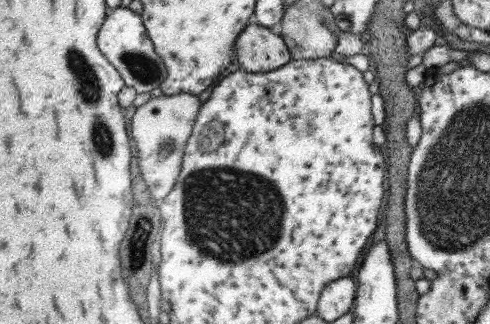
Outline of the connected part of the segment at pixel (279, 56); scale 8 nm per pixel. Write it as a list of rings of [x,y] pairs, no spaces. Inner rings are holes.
[[[257,23],[249,24],[240,33],[236,45],[236,61],[247,72],[273,72],[293,61],[284,37]]]

